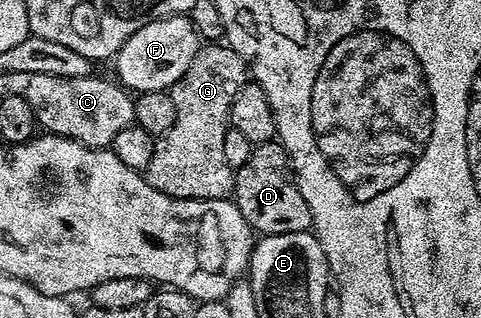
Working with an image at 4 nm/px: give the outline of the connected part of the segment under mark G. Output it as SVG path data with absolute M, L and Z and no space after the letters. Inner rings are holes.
M204 44L190 60L190 68L170 93L176 115L174 128L156 138L154 156L146 171L148 183L172 198L228 198L234 190L234 168L226 164L222 140L230 129L234 96L243 88L250 71L227 44Z

